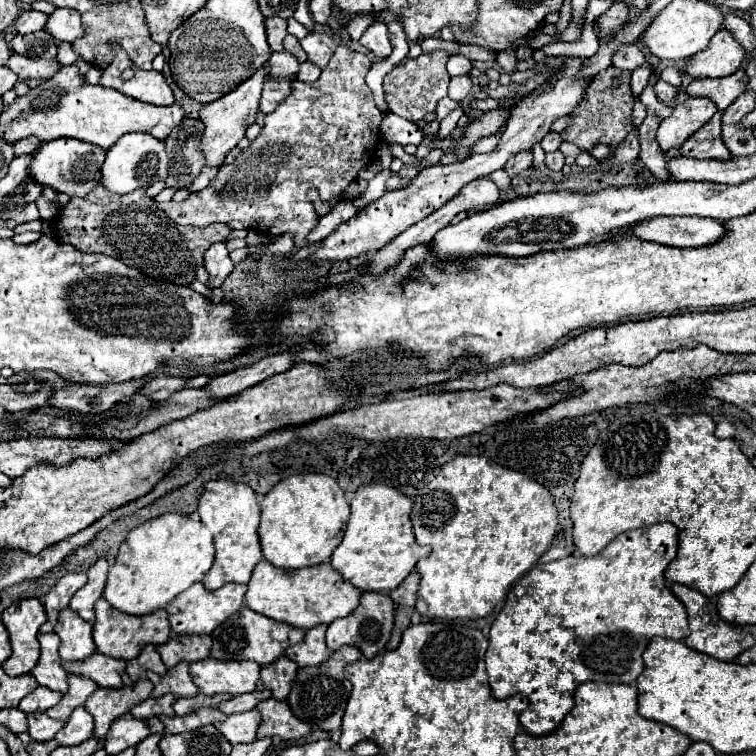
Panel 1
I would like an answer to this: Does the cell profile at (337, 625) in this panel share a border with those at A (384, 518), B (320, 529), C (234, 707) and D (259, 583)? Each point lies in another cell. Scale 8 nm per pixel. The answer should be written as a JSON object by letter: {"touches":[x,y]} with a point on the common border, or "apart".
{"A":{"touches":[375,591]},"B":"apart","C":"apart","D":{"touches":[350,612]}}

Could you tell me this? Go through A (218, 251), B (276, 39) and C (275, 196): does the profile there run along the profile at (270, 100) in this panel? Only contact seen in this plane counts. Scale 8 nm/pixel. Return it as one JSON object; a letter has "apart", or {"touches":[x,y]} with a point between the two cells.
{"A":"apart","B":"apart","C":{"touches":[283,99]}}

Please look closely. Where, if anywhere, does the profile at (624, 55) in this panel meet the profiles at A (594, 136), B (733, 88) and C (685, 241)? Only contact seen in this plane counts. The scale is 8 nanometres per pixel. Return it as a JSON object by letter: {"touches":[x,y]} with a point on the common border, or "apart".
{"A":{"touches":[620,68]},"B":"apart","C":"apart"}

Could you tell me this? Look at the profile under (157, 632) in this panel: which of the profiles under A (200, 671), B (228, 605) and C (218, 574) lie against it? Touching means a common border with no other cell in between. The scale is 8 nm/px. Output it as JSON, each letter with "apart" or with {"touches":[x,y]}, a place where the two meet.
{"A":"apart","B":{"touches":[168,621]},"C":"apart"}

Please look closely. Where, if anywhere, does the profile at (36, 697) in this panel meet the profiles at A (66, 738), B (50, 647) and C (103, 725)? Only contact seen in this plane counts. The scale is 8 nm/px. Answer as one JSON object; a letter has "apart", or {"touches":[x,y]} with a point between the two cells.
{"A":"apart","B":{"touches":[51,689]},"C":"apart"}

